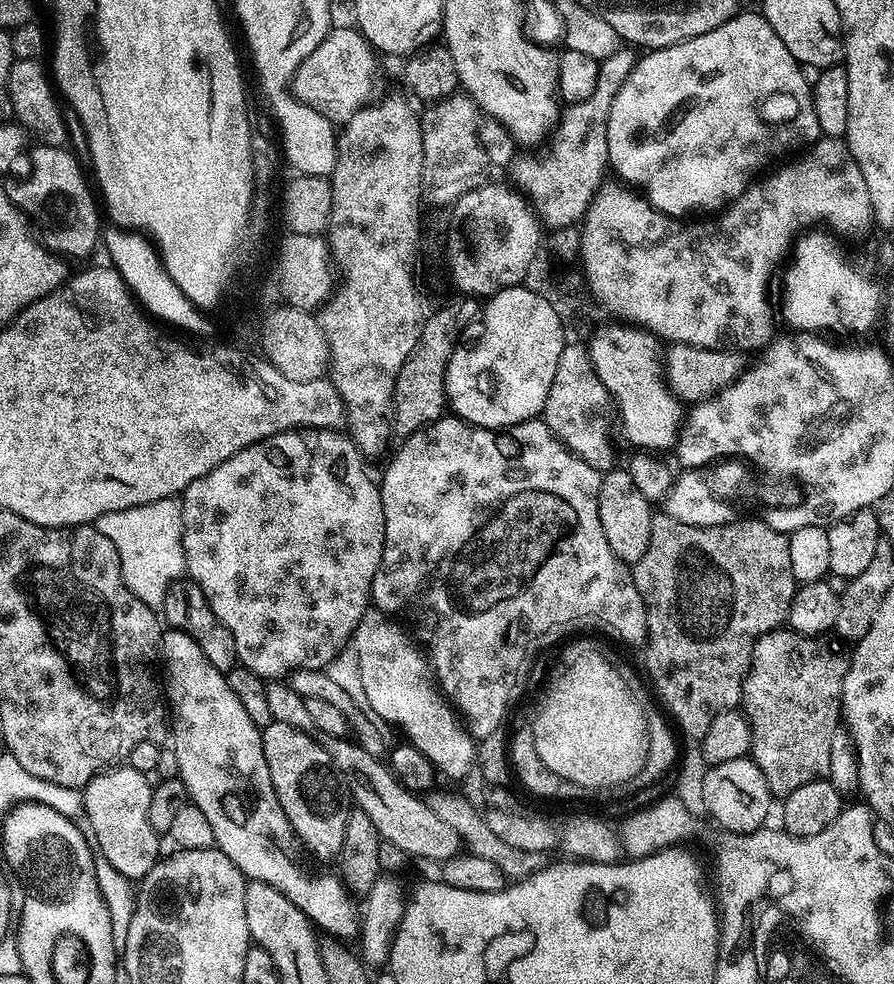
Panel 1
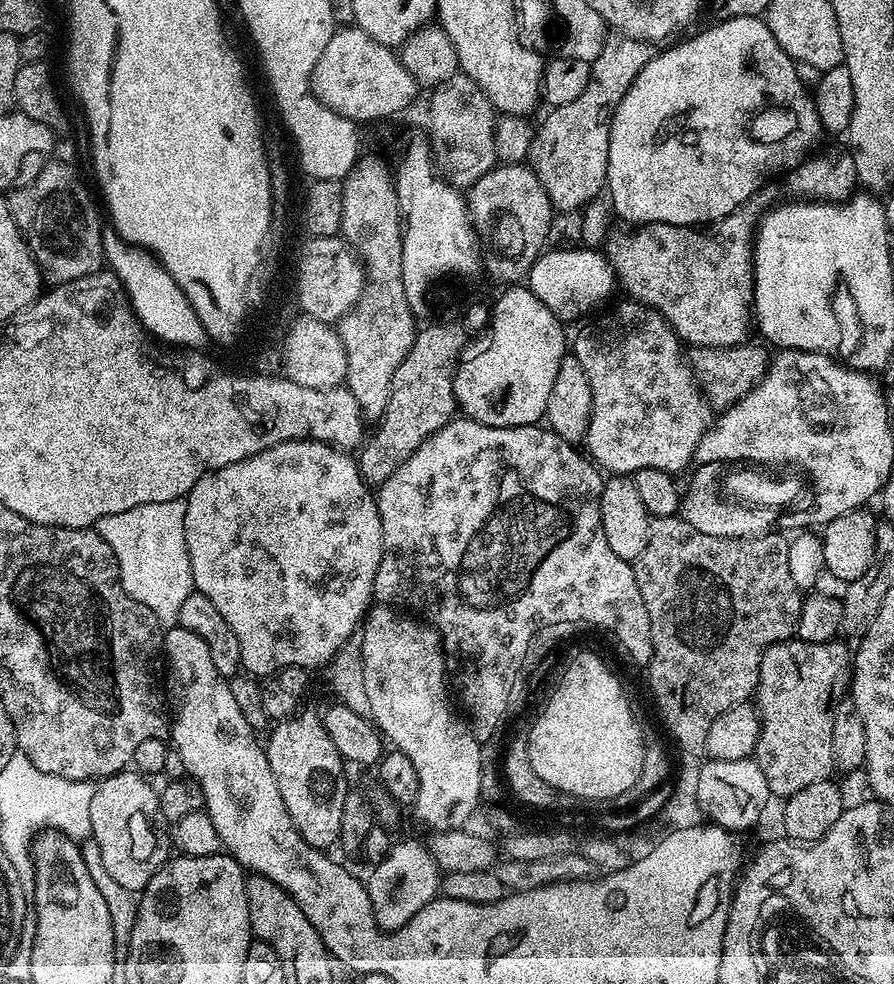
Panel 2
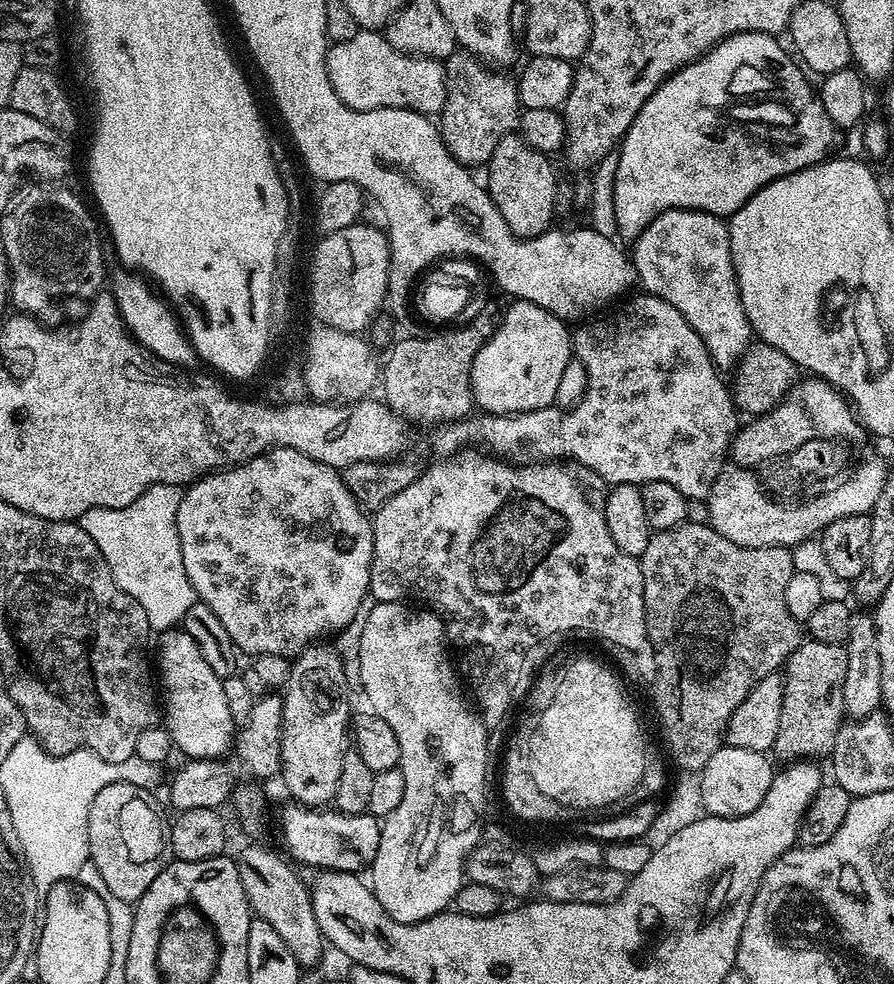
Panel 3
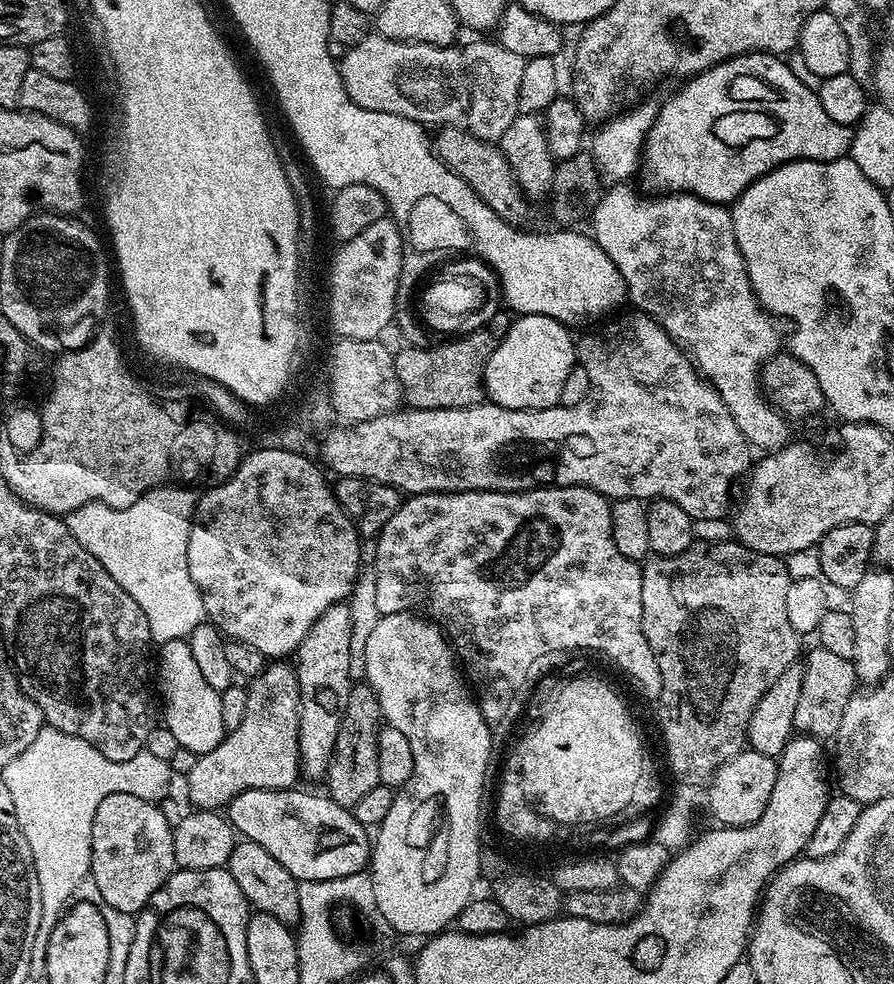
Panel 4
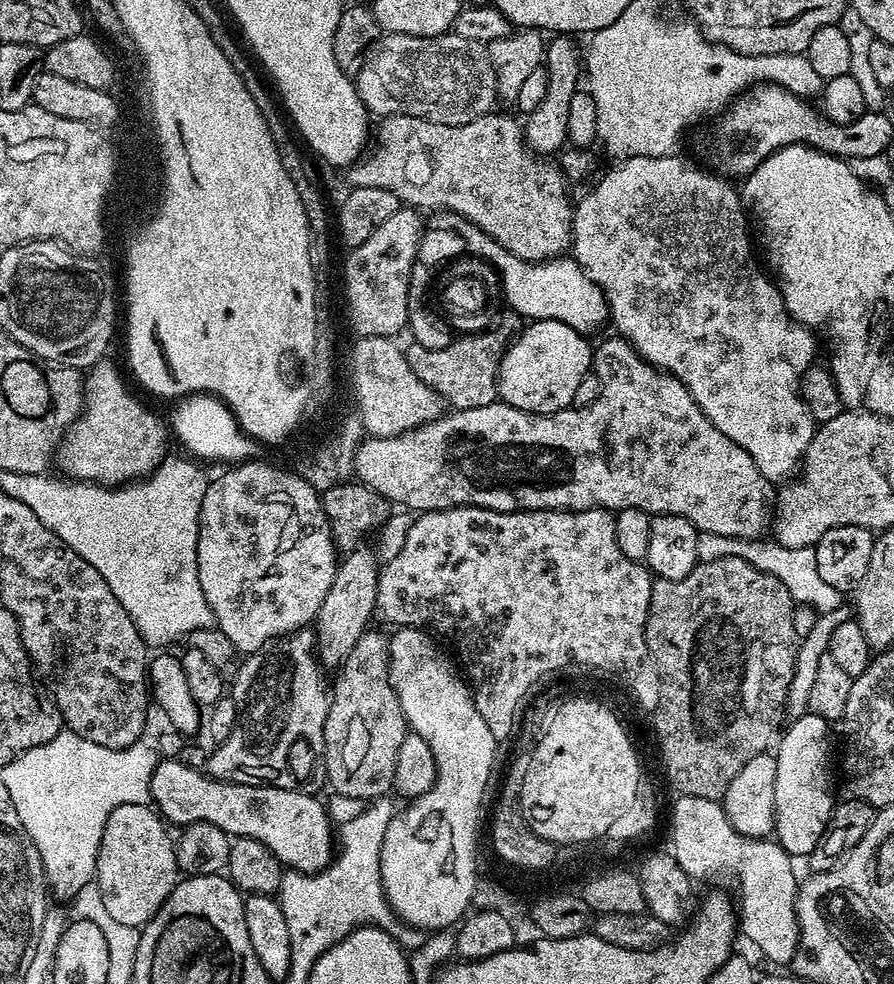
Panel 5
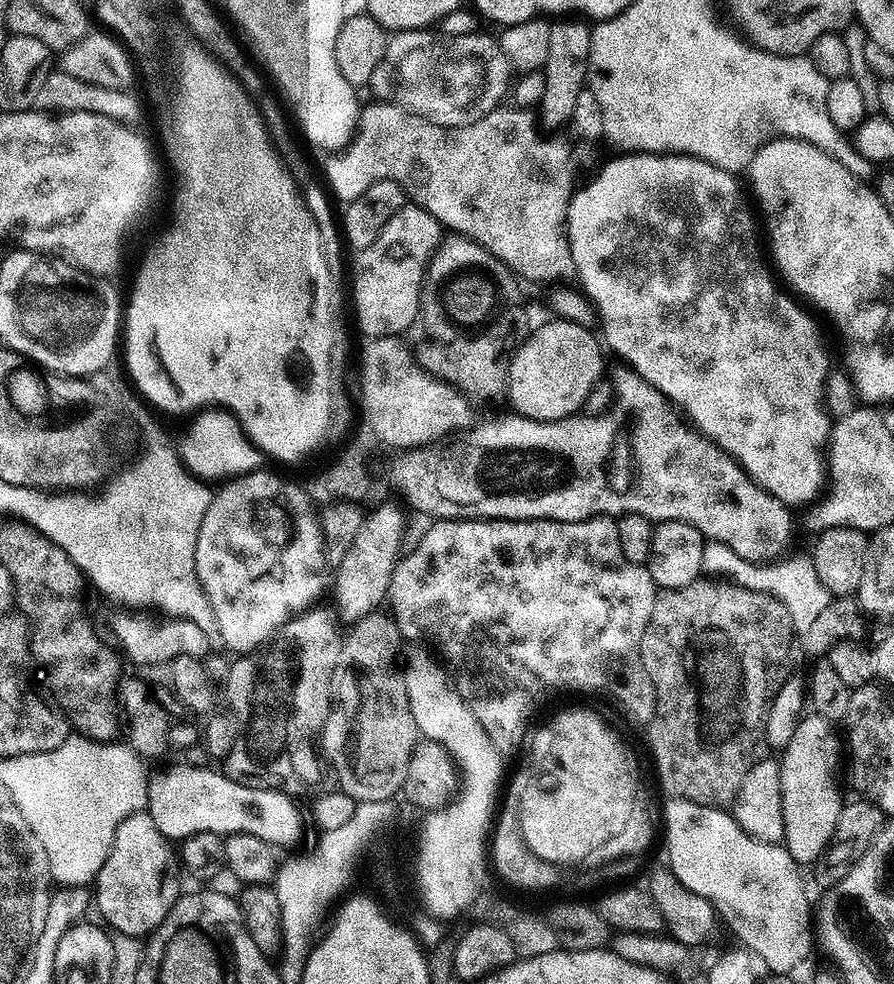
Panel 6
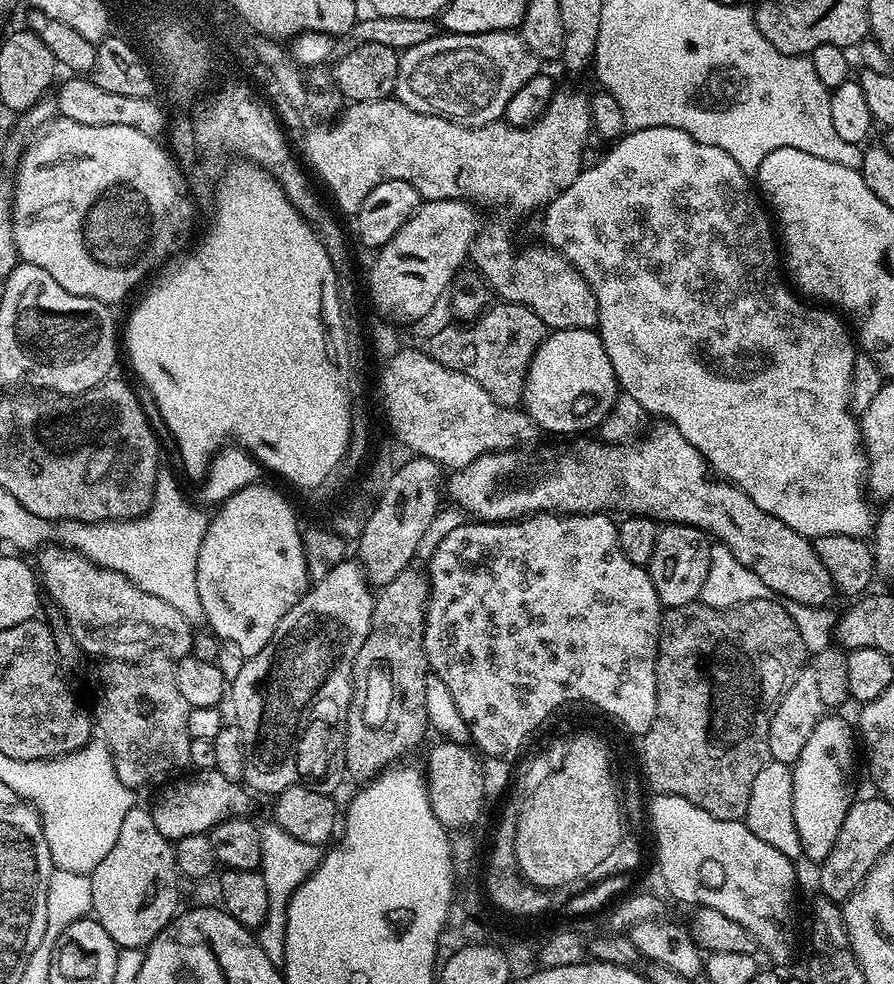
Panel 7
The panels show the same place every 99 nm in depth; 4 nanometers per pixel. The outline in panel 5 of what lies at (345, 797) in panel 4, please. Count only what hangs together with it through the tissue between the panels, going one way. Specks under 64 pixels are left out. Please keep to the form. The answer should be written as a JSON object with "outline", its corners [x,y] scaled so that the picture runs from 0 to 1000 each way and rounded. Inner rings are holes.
{"outline":[[[408,640],[396,652],[396,661],[375,684],[376,692],[370,692],[360,765],[360,780],[367,784],[370,804],[408,815],[433,810],[440,804],[445,761],[459,743],[434,688],[434,646],[416,641]]]}

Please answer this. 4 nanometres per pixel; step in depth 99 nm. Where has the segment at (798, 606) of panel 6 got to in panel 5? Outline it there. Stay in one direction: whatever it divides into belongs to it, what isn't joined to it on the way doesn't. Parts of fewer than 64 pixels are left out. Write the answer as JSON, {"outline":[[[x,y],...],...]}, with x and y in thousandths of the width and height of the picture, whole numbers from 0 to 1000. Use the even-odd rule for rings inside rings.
{"outline":[[[784,541],[781,547],[781,570],[799,571],[809,565],[829,565],[834,571],[839,571],[848,579],[860,581],[866,587],[870,587],[884,600],[887,611],[905,614],[909,623],[927,622],[941,617],[942,603],[933,600],[915,584],[915,567],[912,556],[906,557],[880,557],[865,551],[859,547],[849,549],[827,549],[808,543],[794,543]]]}

